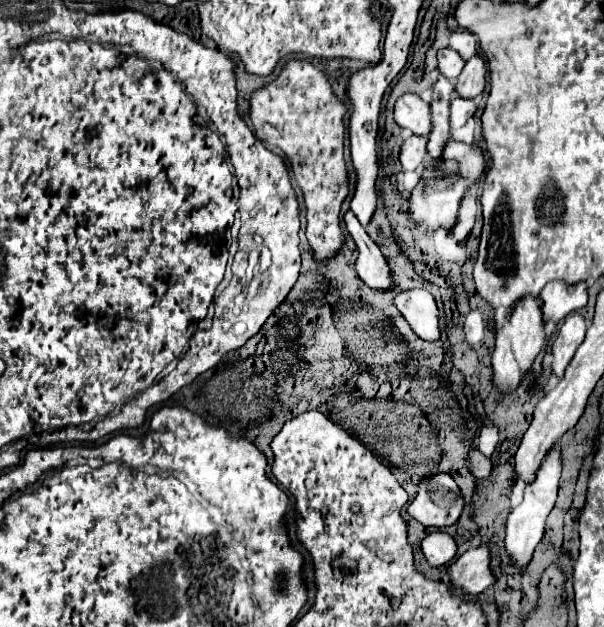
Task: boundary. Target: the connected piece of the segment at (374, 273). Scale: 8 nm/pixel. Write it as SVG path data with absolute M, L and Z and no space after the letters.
M353 212L345 214L345 224L347 224L347 230L349 230L351 238L357 244L359 258L357 258L355 268L357 268L359 278L369 288L375 288L375 290L381 290L381 292L391 290L395 286L395 280L393 280L391 268L389 268L389 262L381 254L379 246L369 238L369 234L359 224L359 220L353 216Z

